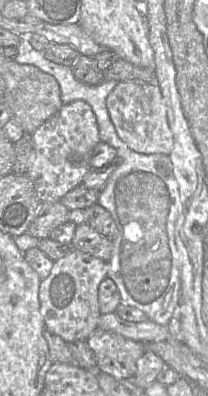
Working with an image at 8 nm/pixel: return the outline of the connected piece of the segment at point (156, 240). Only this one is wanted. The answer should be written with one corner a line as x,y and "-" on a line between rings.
22,37
17,50
16,62
33,65
56,79
64,105
83,100
91,106
100,141
116,150
119,165
97,201
111,214
117,227
107,277
117,286
121,304
135,307
144,312
148,320
167,327
179,304
180,254
175,242
175,226
182,212
179,186
169,155
137,153
119,138
106,106
106,99
118,81
103,80
96,86
83,84
74,77
72,67
47,60
42,51
32,47
27,37

